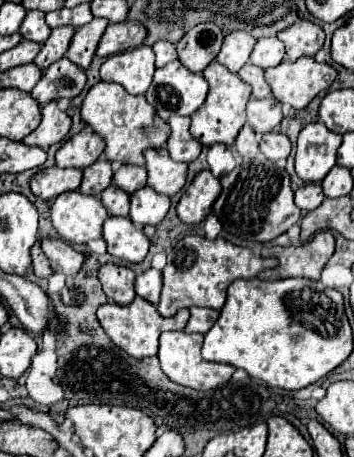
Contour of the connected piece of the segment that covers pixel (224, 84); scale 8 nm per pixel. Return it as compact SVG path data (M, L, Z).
M212 61L202 75L206 77L210 91L206 101L202 103L202 109L198 109L198 113L190 115L192 117L192 125L190 125L190 133L196 141L200 141L202 145L214 145L214 143L224 143L224 145L232 145L236 141L238 131L242 129L242 125L246 123L246 103L250 99L250 85L240 81L240 77L236 73L230 73L226 67L222 67L220 63Z

